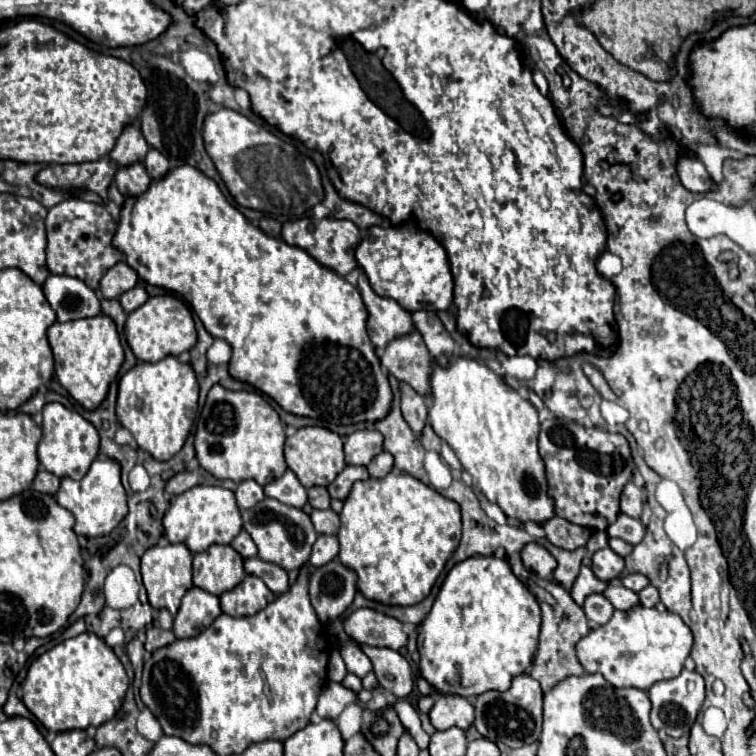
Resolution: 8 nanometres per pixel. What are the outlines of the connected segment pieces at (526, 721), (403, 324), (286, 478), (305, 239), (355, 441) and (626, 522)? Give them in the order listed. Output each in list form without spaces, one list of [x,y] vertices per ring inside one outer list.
[[[527,673],[513,679],[505,693],[487,691],[475,701],[475,729],[489,741],[501,741],[509,747],[531,745],[541,735],[543,723],[543,691],[541,685]]]
[[[365,273],[359,275],[357,287],[359,287],[363,303],[369,311],[367,333],[377,349],[385,349],[393,339],[399,339],[401,335],[411,335],[417,331],[417,327],[411,319],[411,313],[407,313],[397,301],[379,297],[371,289]]]
[[[289,469],[285,471],[283,477],[279,477],[277,481],[273,481],[265,487],[265,495],[273,497],[289,507],[297,507],[297,509],[303,509],[303,505],[307,503],[305,487],[299,483],[297,475]]]
[[[305,217],[305,219],[297,219],[297,221],[289,221],[283,225],[283,233],[281,237],[293,245],[299,247],[303,251],[307,251],[317,263],[321,263],[323,267],[339,273],[341,277],[349,275],[355,267],[355,249],[361,243],[361,233],[357,229],[357,225],[353,225],[351,221],[339,221],[339,219],[315,219],[315,217]]]
[[[355,431],[345,437],[345,463],[369,465],[373,457],[383,451],[383,437],[379,431]]]
[[[619,513],[617,521],[613,525],[609,525],[607,533],[609,533],[609,537],[619,537],[619,539],[627,541],[629,545],[637,545],[645,537],[645,527],[639,519],[633,519],[625,513]]]

